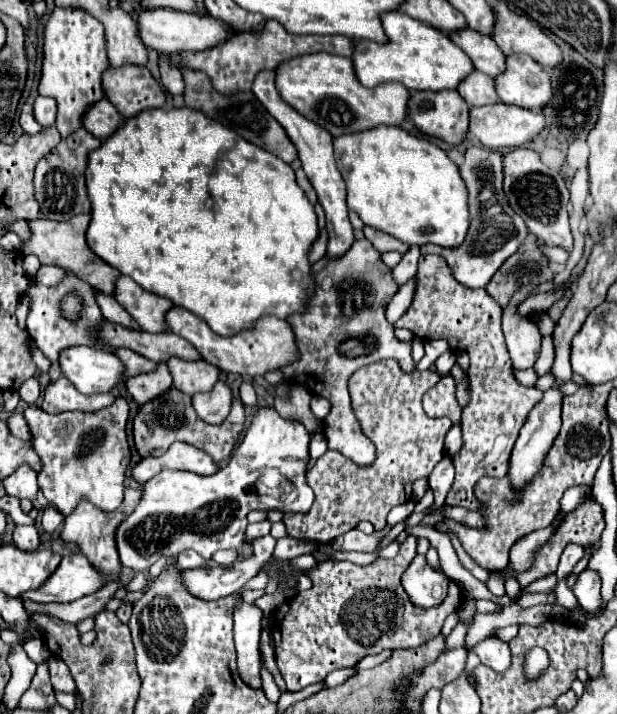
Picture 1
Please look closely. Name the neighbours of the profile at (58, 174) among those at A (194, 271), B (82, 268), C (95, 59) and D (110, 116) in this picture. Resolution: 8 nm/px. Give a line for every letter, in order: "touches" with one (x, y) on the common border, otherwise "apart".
A: touches (85, 176)
B: touches (62, 220)
C: touches (73, 133)
D: touches (92, 134)

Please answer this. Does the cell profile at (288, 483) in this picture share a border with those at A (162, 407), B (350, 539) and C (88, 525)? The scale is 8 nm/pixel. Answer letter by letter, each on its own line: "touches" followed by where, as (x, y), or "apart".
A: touches (231, 452)
B: apart
C: touches (118, 527)

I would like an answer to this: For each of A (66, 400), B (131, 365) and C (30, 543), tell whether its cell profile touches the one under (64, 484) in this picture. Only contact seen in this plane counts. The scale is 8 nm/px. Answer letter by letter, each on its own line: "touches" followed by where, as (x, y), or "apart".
A: touches (75, 410)
B: apart
C: apart

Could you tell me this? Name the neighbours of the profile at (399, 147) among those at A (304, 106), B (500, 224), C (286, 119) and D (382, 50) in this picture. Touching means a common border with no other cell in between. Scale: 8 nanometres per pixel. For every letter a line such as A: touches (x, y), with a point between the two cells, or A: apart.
A: touches (367, 130)
B: touches (468, 209)
C: touches (340, 173)
D: apart

